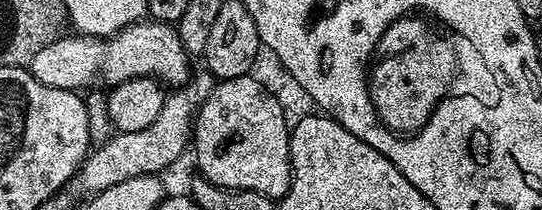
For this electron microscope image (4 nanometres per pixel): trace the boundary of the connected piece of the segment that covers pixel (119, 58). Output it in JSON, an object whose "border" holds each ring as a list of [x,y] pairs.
{"border":[[[145,18],[140,23],[126,26],[107,38],[65,34],[50,42],[50,46],[46,46],[38,54],[34,54],[30,71],[34,78],[38,78],[38,82],[46,86],[73,90],[85,90],[84,88],[90,87],[91,84],[111,86],[143,76],[153,76],[164,86],[179,86],[190,78],[188,63],[188,51],[182,46],[175,27],[161,24],[159,20]]]}

